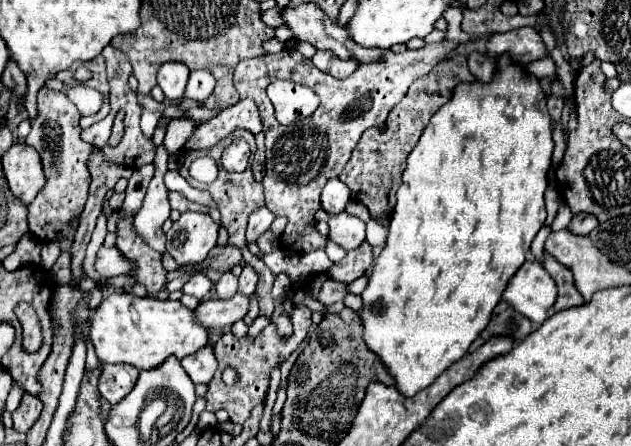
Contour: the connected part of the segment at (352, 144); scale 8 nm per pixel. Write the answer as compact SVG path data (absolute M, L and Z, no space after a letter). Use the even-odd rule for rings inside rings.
M431 43L423 49L407 49L399 55L393 51L383 51L379 61L363 63L355 69L349 79L335 79L319 71L309 59L303 59L299 51L283 49L275 55L261 55L255 59L243 59L235 67L235 87L241 97L253 99L259 107L265 147L267 147L267 175L263 179L265 203L273 215L283 215L289 219L283 235L281 247L291 253L309 253L315 249L325 249L327 237L321 235L315 225L315 213L321 209L319 193L331 177L339 177L351 151L357 147L363 131L373 125L381 125L387 113L407 95L413 79L427 75L441 59L445 59L457 43ZM275 79L291 79L295 83L307 85L317 93L321 105L317 111L293 125L279 125L275 119L273 105L267 101L267 85Z

